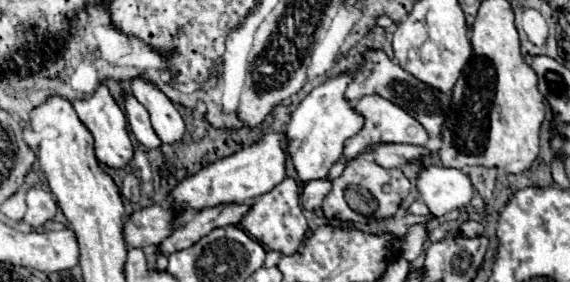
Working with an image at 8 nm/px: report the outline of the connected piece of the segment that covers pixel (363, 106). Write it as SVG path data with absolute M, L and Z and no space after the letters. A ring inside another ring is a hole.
M364 96L362 100L356 102L356 110L366 118L364 128L352 136L342 152L342 158L330 168L328 176L334 180L342 174L342 168L346 168L346 164L350 164L350 160L354 160L358 154L366 154L366 148L370 148L370 144L420 144L424 146L428 142L428 132L422 128L422 124L418 124L418 120L414 120L408 112L404 112L402 108L398 108L396 104L392 104L390 100L382 98L382 96Z

